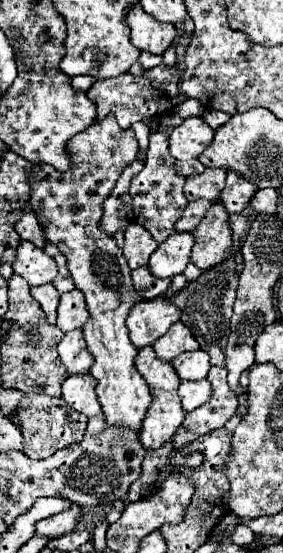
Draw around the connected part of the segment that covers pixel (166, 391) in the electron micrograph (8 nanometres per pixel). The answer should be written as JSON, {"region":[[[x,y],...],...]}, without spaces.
{"region":[[[145,347],[145,349],[139,351],[139,355],[135,359],[135,367],[141,373],[141,377],[147,381],[147,385],[151,389],[151,397],[153,397],[153,403],[151,403],[145,419],[143,419],[139,439],[141,439],[141,445],[145,449],[157,449],[173,437],[173,433],[177,431],[177,427],[181,425],[181,421],[185,417],[185,411],[183,411],[183,407],[179,403],[179,397],[177,397],[177,385],[181,383],[181,379],[177,377],[171,363],[161,361],[161,359],[155,357],[153,347]]]}

